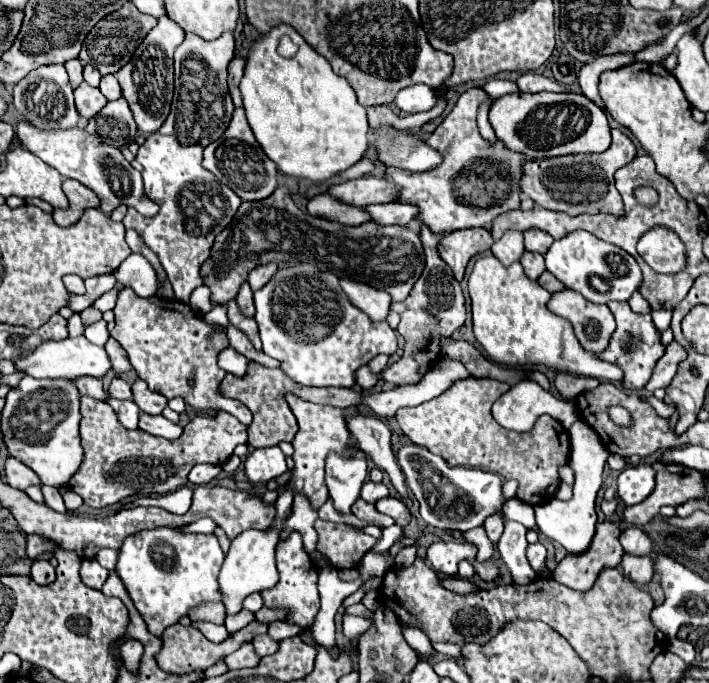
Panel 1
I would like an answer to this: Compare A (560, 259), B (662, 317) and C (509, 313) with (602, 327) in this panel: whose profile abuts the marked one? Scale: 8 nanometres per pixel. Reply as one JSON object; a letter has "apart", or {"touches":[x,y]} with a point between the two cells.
{"A":{"touches":[584,297]},"B":"apart","C":{"touches":[571,325]}}

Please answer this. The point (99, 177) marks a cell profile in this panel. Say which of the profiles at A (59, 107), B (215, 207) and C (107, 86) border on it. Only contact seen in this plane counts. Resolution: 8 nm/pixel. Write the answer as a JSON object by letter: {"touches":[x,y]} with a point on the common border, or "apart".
{"A":{"touches":[48,130]},"B":{"touches":[147,197]},"C":"apart"}

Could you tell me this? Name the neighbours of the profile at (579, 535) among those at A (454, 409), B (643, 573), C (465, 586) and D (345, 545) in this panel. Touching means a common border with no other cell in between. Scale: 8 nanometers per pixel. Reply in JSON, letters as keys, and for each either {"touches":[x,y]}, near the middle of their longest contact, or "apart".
{"A":{"touches":[569,446]},"B":"apart","C":"apart","D":"apart"}

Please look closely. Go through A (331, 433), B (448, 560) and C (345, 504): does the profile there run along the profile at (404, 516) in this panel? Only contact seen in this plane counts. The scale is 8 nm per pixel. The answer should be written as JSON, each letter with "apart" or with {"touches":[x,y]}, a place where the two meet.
{"A":"apart","B":"apart","C":"apart"}

